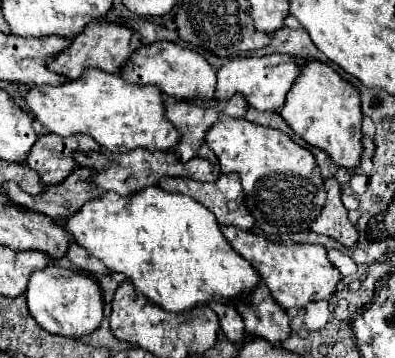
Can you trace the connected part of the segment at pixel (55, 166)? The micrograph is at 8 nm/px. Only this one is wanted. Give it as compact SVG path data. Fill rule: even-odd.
M43 135L33 145L29 159L25 163L41 175L43 185L57 185L65 181L69 173L75 171L77 163L73 155L77 151L103 151L103 149L93 139L89 139L89 135L85 137Z

